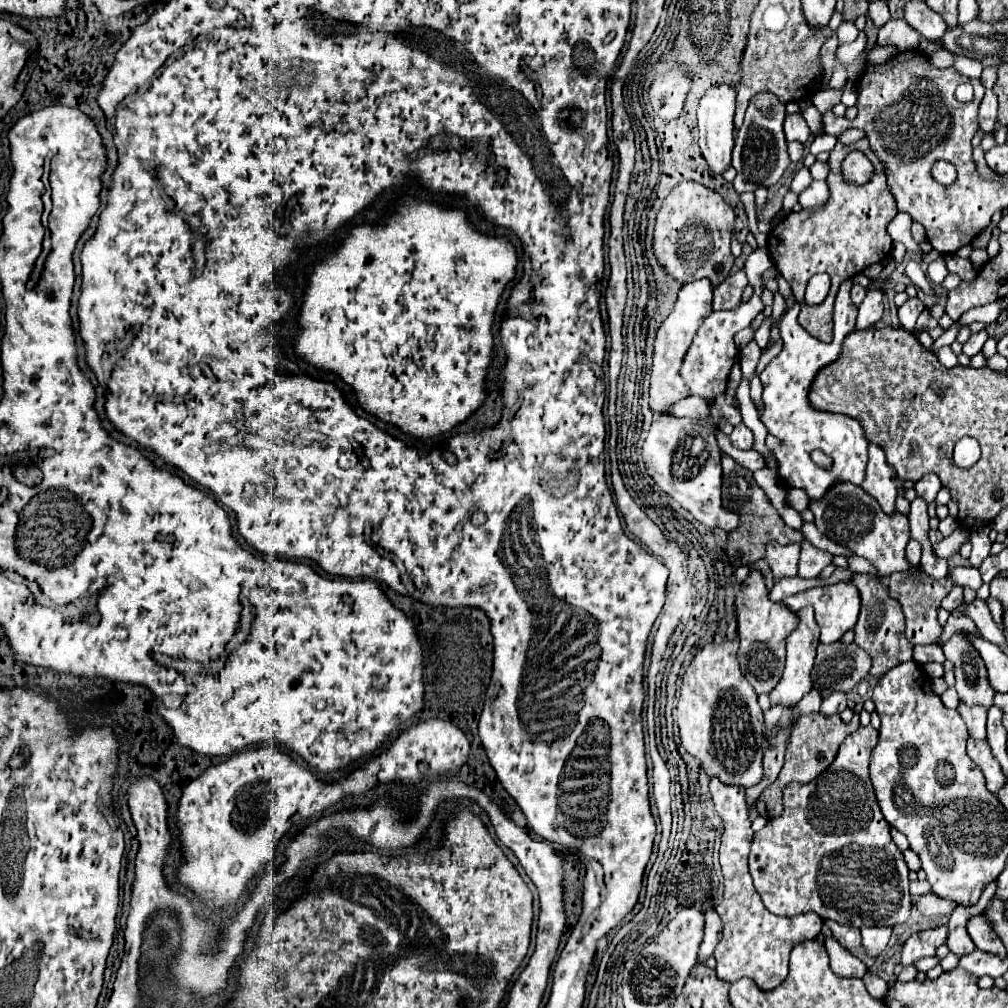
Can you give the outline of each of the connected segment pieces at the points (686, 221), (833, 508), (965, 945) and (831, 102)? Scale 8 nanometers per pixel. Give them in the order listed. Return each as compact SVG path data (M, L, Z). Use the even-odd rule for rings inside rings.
M682 181L664 199L654 227L654 251L660 265L678 281L688 283L708 277L712 285L720 285L734 265L730 239L734 231L734 211L720 193L696 183Z
M840 481L834 485L834 489L826 491L826 497L822 501L810 501L808 509L814 513L814 523L838 545L852 545L852 553L868 559L878 575L882 579L890 577L890 573L906 571L910 565L906 561L904 549L910 541L910 529L908 529L908 517L894 511L892 515L884 513L872 503L872 497L858 485L850 485L848 481Z
M956 927L956 929L952 929L952 931L948 933L948 941L946 941L946 945L948 945L950 951L956 953L958 957L962 957L962 955L966 955L966 953L972 953L972 951L976 949L974 943L970 941L970 935L966 933L964 927Z
M846 85L840 87L840 89L820 89L820 91L814 93L812 103L814 103L814 107L820 111L822 117L824 117L824 113L826 113L828 109L832 109L836 103L840 103L844 89L846 89Z

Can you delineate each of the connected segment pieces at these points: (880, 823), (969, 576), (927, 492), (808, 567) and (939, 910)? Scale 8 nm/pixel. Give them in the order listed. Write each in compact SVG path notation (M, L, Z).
M860 727L858 731L850 733L844 739L844 743L840 745L840 751L838 751L834 763L824 773L820 773L814 781L810 781L806 785L804 783L792 783L784 789L784 813L776 819L768 821L766 827L754 835L754 843L752 843L752 851L750 851L750 875L752 875L754 887L760 893L768 911L772 911L776 915L788 915L788 917L814 911L822 919L834 919L834 921L838 921L842 925L850 925L850 927L868 927L868 925L872 925L872 927L894 927L894 925L900 925L908 919L910 907L912 907L910 893L908 893L908 865L904 863L902 851L896 847L896 843L890 837L890 825L886 823L886 819L880 813L880 807L876 803L874 789L872 789L872 783L868 777L868 759L870 759L870 751L876 745L876 741L878 741L878 731L872 727Z
M954 567L950 571L950 579L956 583L956 585L962 585L962 587L970 587L970 589L978 589L982 585L982 579L980 579L980 573L978 569L974 567Z
M930 473L930 475L924 475L918 483L916 483L916 493L924 499L924 501L928 501L928 503L932 503L934 499L936 499L936 493L940 491L940 487L942 487L942 483L940 483L940 479L938 479L938 475L934 475L934 473Z
M808 541L802 543L802 557L798 563L798 575L804 579L812 579L818 577L820 571L832 561L832 555L810 545Z
M932 891L926 895L914 895L912 903L924 917L946 917L946 919L950 919L952 911L958 907L954 905L954 901L946 897L938 897Z

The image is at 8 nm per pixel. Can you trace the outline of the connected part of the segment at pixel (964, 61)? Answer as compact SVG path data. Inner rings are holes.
M954 55L956 59L954 59L954 69L960 73L960 75L964 75L964 77L980 77L980 73L982 73L982 63L980 61L976 61L976 59L970 59L970 57L964 57L964 55Z

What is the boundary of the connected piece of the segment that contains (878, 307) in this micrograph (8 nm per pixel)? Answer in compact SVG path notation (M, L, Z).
M868 291L862 305L858 307L858 319L856 319L856 329L870 329L874 327L884 313L882 305L882 291Z

